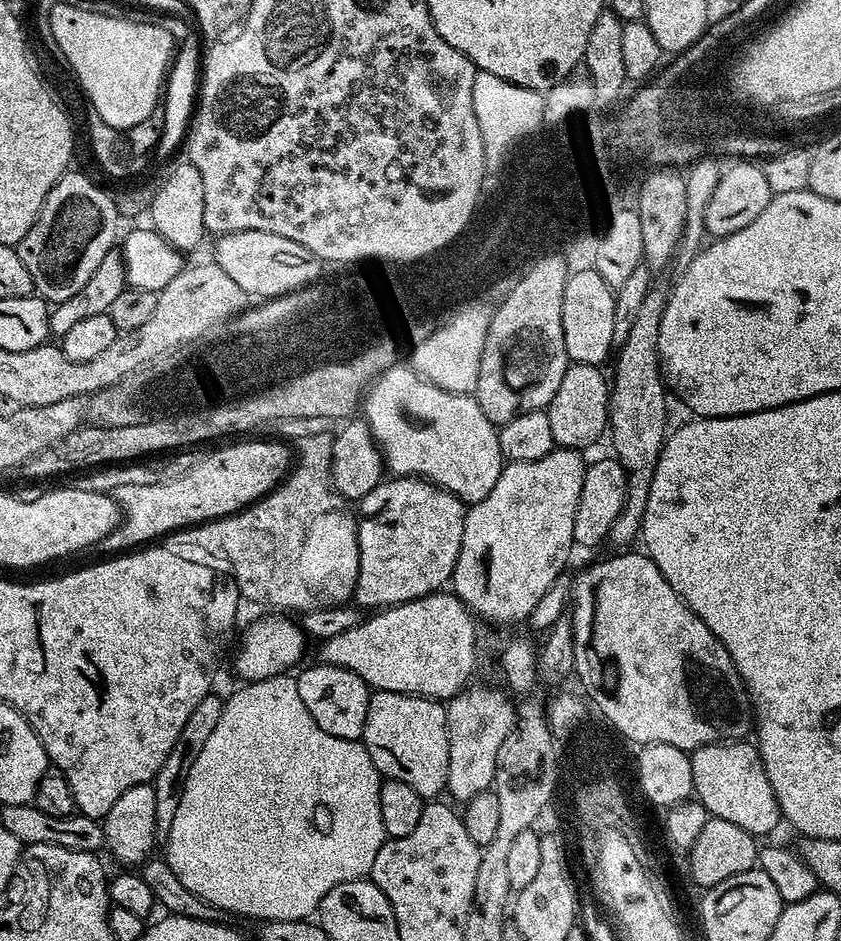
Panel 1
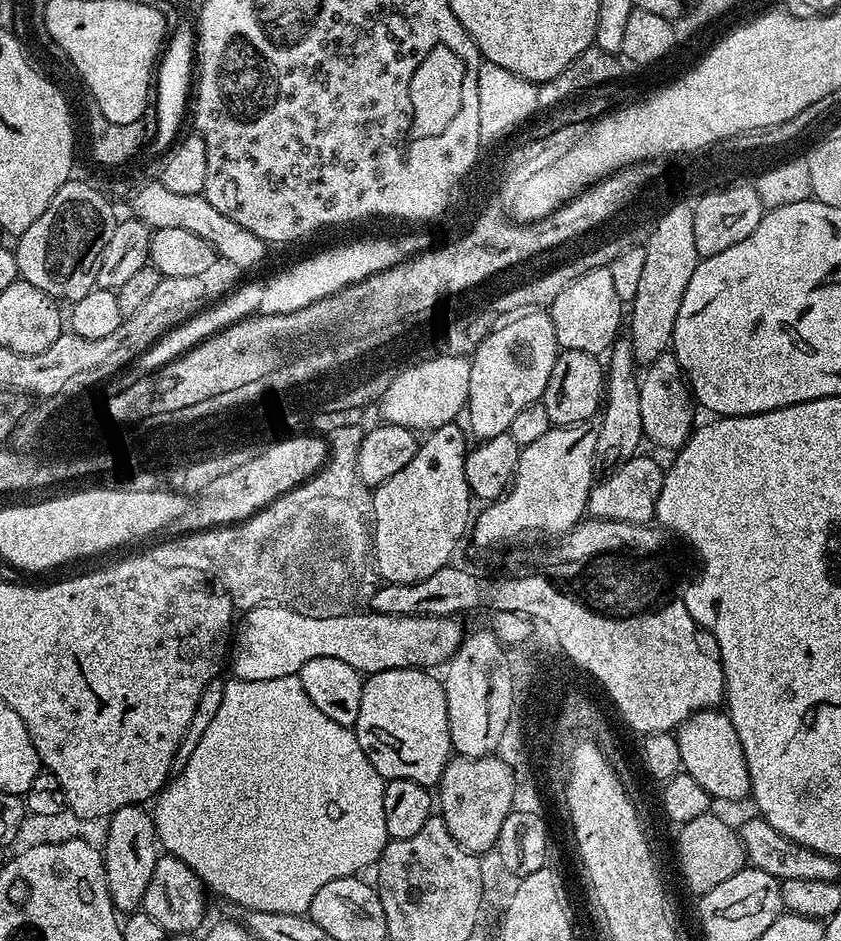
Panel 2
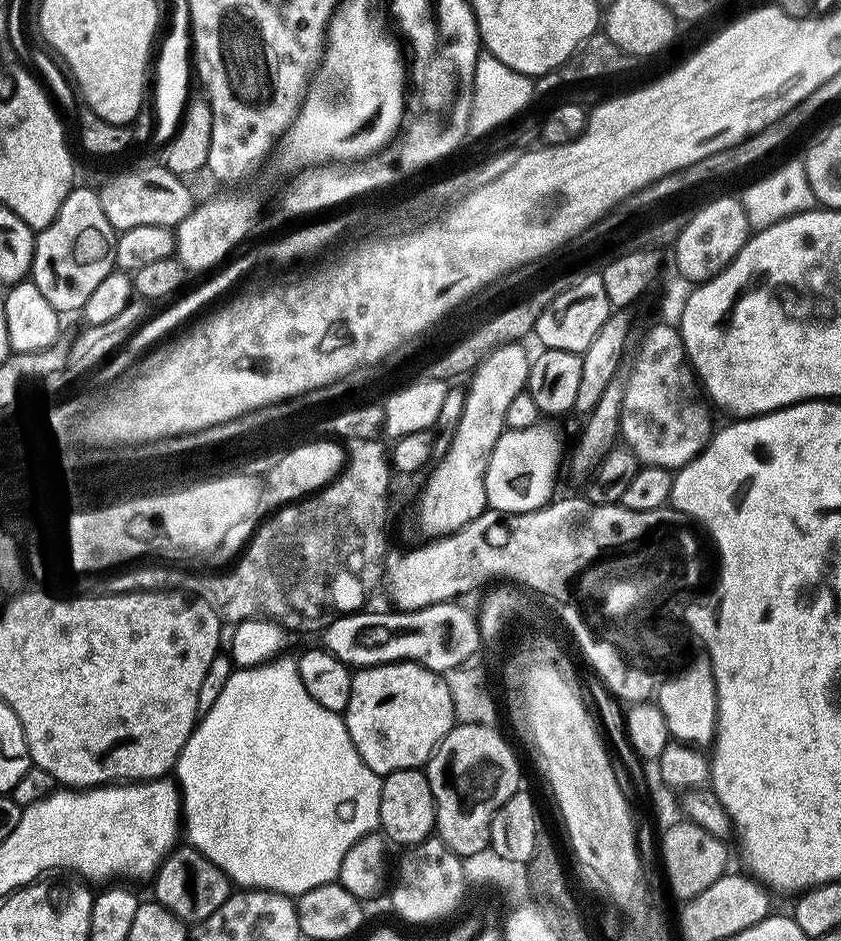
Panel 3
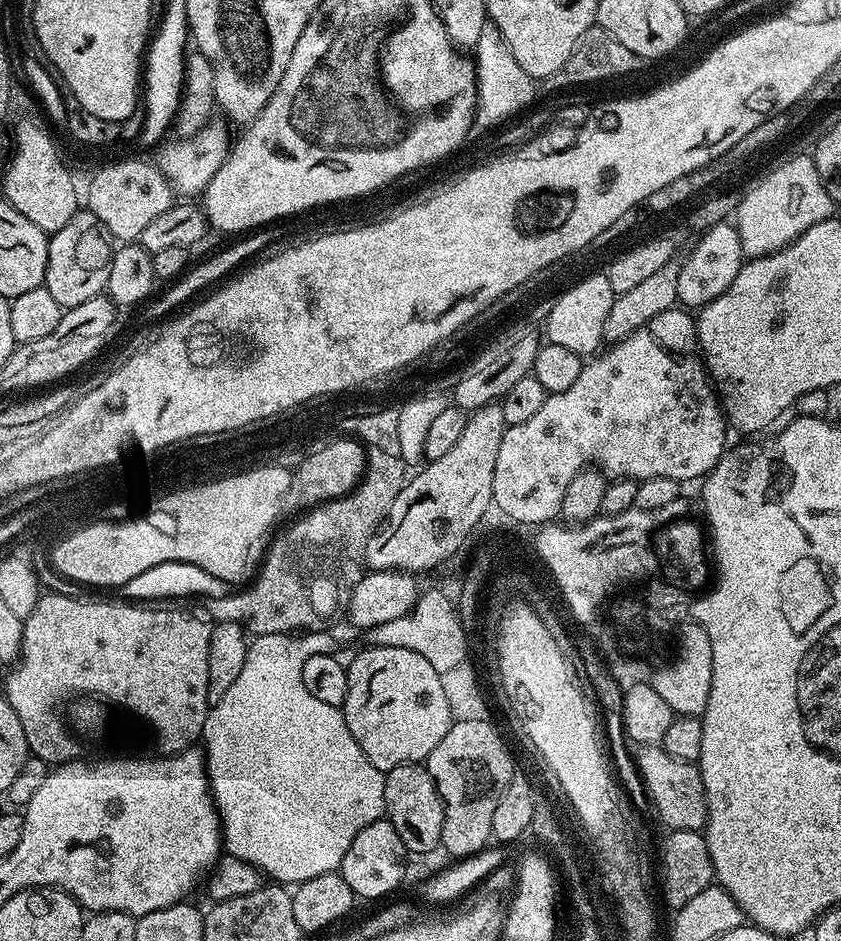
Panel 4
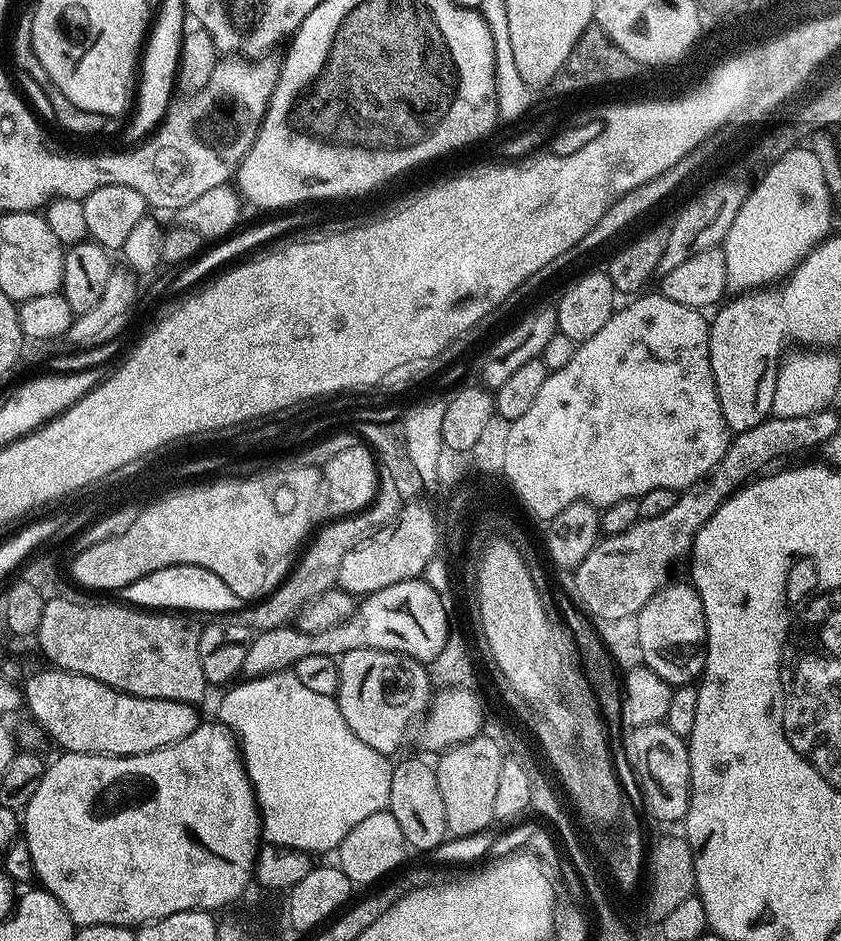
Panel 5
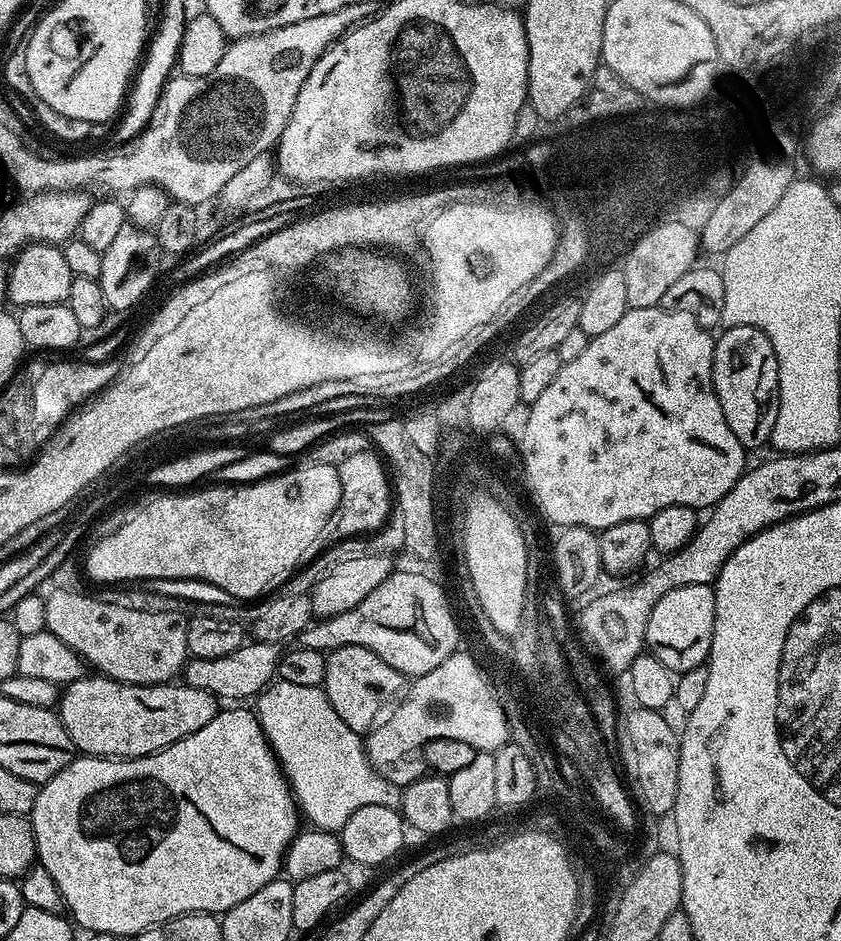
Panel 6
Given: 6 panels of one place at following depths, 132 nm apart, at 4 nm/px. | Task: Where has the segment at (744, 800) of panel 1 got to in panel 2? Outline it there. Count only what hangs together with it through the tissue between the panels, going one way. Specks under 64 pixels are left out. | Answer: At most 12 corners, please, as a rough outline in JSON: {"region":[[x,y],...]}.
{"region":[[724,710],[674,735],[681,769],[713,801],[749,795],[748,767]]}

